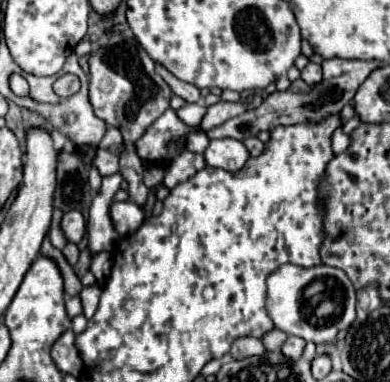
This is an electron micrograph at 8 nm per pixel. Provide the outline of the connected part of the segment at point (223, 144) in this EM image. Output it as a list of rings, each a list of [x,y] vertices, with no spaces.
[[[212,139],[208,149],[204,151],[206,165],[220,167],[226,171],[240,169],[248,157],[250,155],[246,147],[242,145],[242,141],[236,141],[236,139]]]

